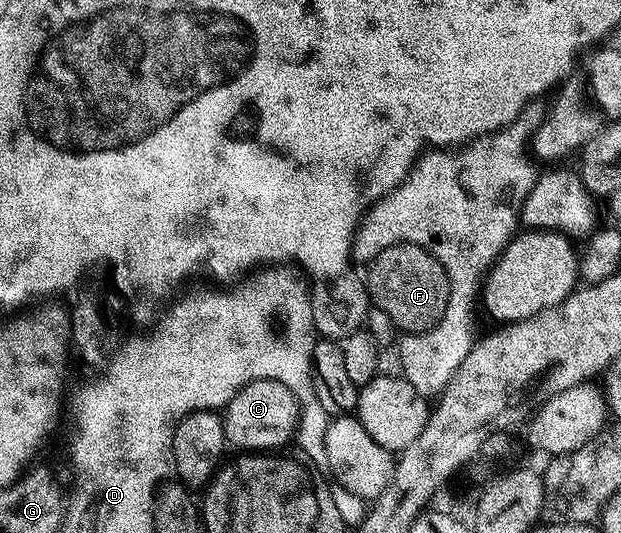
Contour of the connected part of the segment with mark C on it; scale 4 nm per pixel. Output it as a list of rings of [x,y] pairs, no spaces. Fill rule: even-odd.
[[[254,379],[252,383],[247,383],[243,388],[241,388],[232,399],[227,403],[226,407],[222,408],[221,411],[221,418],[223,420],[223,438],[226,440],[228,444],[231,443],[235,447],[235,449],[242,449],[244,452],[247,453],[267,453],[270,452],[272,449],[279,449],[283,442],[286,441],[287,438],[290,437],[291,434],[296,434],[297,431],[297,424],[300,422],[301,419],[301,405],[295,399],[295,395],[291,390],[289,390],[285,385],[281,385],[281,381],[273,381],[272,379]]]

